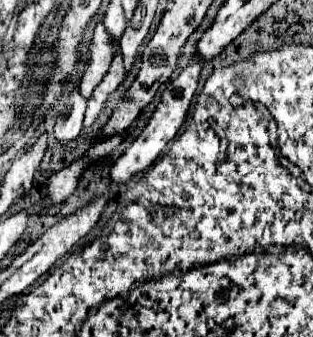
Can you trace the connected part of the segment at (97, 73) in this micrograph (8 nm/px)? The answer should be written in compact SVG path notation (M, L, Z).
M104 21L96 23L90 45L88 45L88 53L84 59L84 69L80 75L80 93L86 99L92 95L94 87L102 81L104 73L108 71L108 65L114 55L112 45L114 45L114 41L112 41L112 35L108 33L108 29L104 27Z

